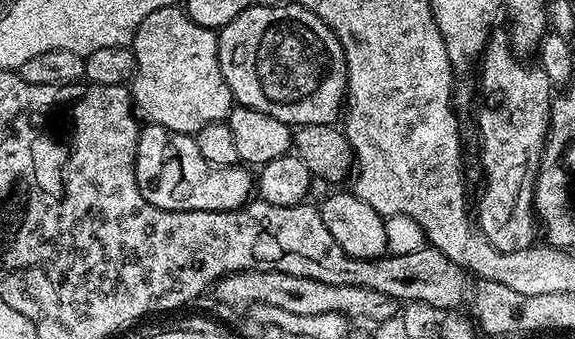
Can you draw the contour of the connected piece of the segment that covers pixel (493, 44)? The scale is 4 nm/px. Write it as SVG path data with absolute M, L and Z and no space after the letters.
M505 31L490 33L489 44L479 58L481 102L477 105L477 145L481 148L481 165L485 168L485 190L481 193L481 202L475 205L475 221L480 233L504 253L529 248L534 244L533 236L539 233L533 212L533 188L545 150L545 136L549 134L549 110L555 96L555 86L540 64L524 65L520 60L524 61L509 44L509 34Z

